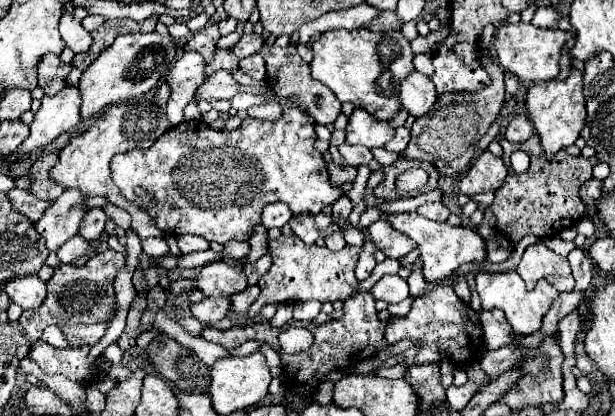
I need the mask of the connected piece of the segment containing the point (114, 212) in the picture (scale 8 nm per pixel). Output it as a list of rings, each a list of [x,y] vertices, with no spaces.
[[[108,203],[108,205],[104,207],[104,211],[108,213],[108,217],[110,217],[118,227],[122,227],[124,231],[130,229],[130,221],[132,221],[132,217],[130,217],[128,211],[124,211],[124,209],[120,209],[120,207],[112,205],[112,203]]]

